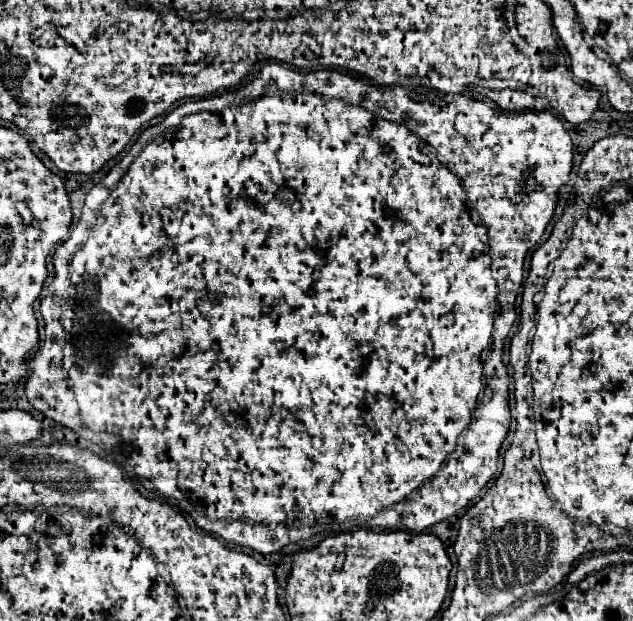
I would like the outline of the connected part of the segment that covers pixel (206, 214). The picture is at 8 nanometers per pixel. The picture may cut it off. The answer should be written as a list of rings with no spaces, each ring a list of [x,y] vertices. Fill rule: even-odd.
[[[274,63],[264,65],[250,83],[234,92],[234,95],[237,95],[237,99],[240,99],[241,102],[244,102],[247,96],[254,102],[226,106],[224,110],[202,110],[202,112],[196,112],[196,114],[194,114],[195,102],[187,102],[175,108],[167,115],[166,120],[162,122],[163,124],[158,124],[160,128],[156,128],[156,132],[160,132],[160,134],[154,134],[154,126],[146,128],[138,136],[138,140],[132,144],[130,152],[122,160],[118,160],[108,170],[108,174],[88,192],[86,204],[82,208],[82,216],[80,216],[78,224],[72,228],[70,238],[56,248],[54,258],[52,258],[56,276],[54,276],[54,280],[48,288],[48,294],[40,302],[40,312],[46,320],[46,338],[44,338],[44,346],[38,350],[38,354],[30,362],[30,374],[26,378],[26,396],[28,396],[30,404],[36,410],[40,410],[40,415],[44,419],[42,421],[43,431],[61,430],[64,434],[64,440],[70,444],[76,444],[80,448],[87,448],[87,446],[89,448],[89,440],[99,445],[102,442],[104,448],[108,448],[108,450],[101,449],[103,458],[119,465],[123,462],[130,464],[136,476],[140,476],[140,478],[144,476],[144,478],[152,480],[152,484],[164,496],[178,500],[180,508],[192,512],[192,506],[194,506],[194,510],[202,512],[210,520],[224,520],[224,522],[208,522],[208,526],[204,526],[204,530],[214,532],[220,538],[224,538],[226,542],[232,542],[236,546],[252,548],[254,552],[260,552],[260,554],[272,554],[272,552],[280,552],[284,546],[291,542],[311,538],[314,534],[322,532],[325,527],[328,528],[328,532],[332,530],[336,534],[336,526],[339,530],[343,523],[344,532],[352,532],[358,526],[360,528],[372,528],[372,530],[424,532],[426,528],[430,528],[430,526],[446,520],[448,516],[454,516],[458,510],[466,508],[480,494],[480,490],[492,480],[492,476],[496,472],[498,450],[500,450],[500,444],[504,442],[504,438],[508,434],[508,426],[510,426],[508,370],[502,362],[502,346],[504,346],[506,334],[500,334],[500,336],[494,334],[492,350],[490,350],[490,356],[488,356],[488,338],[492,334],[492,322],[496,318],[496,294],[498,294],[498,304],[500,306],[514,306],[518,288],[522,286],[522,278],[524,278],[524,272],[522,272],[524,270],[524,256],[544,234],[544,228],[550,222],[550,218],[554,214],[554,208],[556,208],[556,202],[558,202],[558,188],[562,184],[566,184],[568,178],[570,178],[572,140],[570,140],[570,134],[566,132],[566,128],[562,126],[562,120],[554,112],[512,112],[512,114],[508,114],[508,112],[494,110],[494,108],[490,108],[488,104],[484,104],[480,100],[470,98],[468,94],[444,94],[444,92],[432,90],[432,88],[408,90],[403,86],[380,87],[370,85],[363,79],[351,74],[338,72],[332,72],[326,81],[323,96],[327,98],[316,96],[316,94],[288,94],[288,92],[266,94],[266,96],[259,98],[264,94],[265,72],[274,72],[274,69]],[[468,198],[474,202],[474,208],[478,210],[480,216],[478,214],[474,216],[474,210],[470,208]]]

